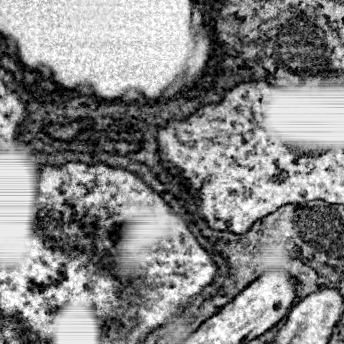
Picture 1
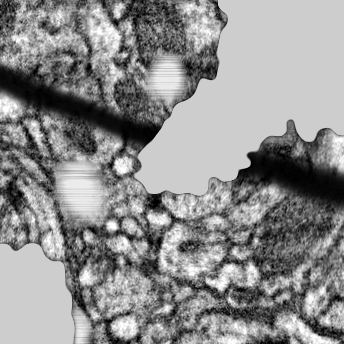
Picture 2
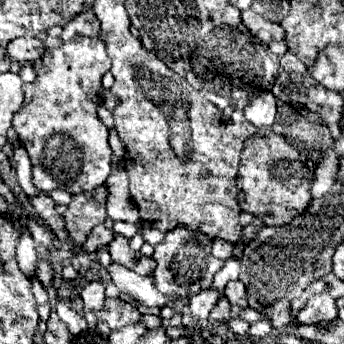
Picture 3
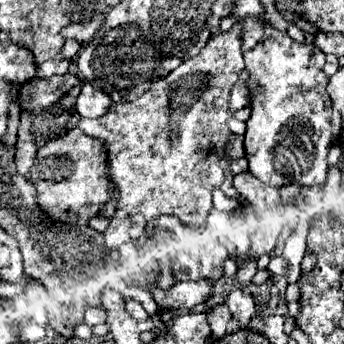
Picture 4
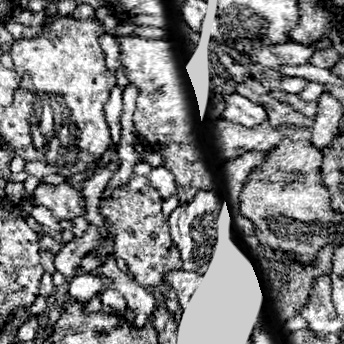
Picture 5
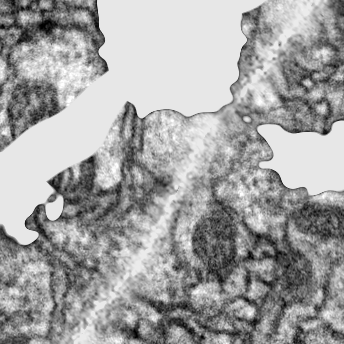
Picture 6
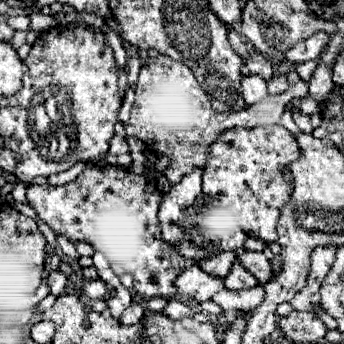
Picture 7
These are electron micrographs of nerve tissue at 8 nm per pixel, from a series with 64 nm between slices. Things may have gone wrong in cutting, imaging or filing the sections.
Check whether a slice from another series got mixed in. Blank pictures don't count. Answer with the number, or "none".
1

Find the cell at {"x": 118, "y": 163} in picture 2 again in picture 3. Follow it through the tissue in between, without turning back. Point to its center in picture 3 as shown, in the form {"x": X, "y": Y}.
{"x": 119, "y": 200}

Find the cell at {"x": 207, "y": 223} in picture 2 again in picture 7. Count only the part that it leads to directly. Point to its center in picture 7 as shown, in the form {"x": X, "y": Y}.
{"x": 256, "y": 263}

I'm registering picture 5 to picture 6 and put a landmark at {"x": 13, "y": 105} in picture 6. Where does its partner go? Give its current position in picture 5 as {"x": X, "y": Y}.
{"x": 29, "y": 113}

